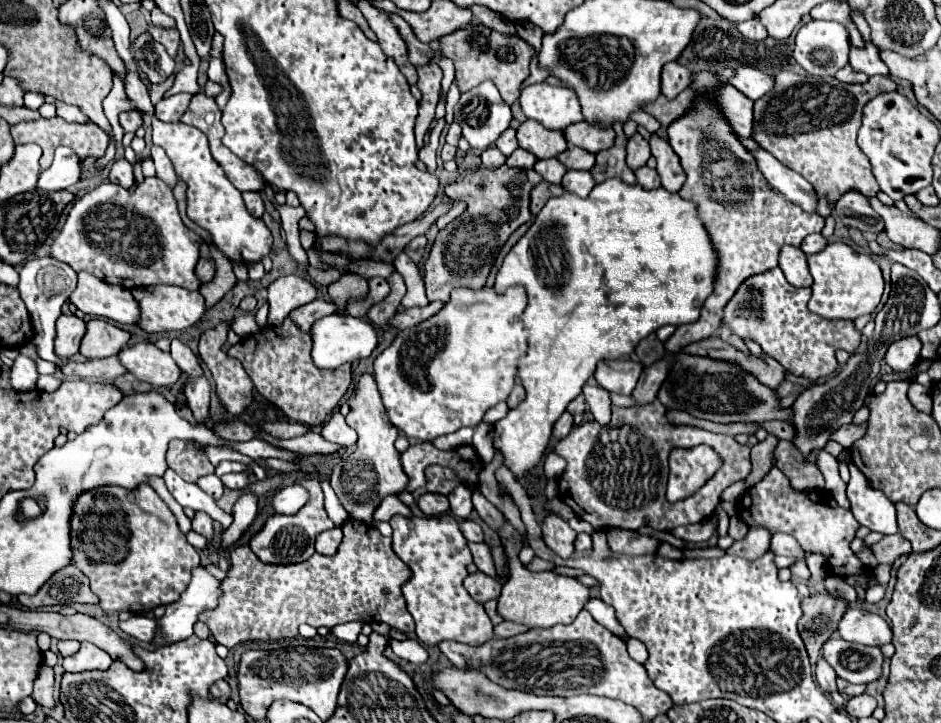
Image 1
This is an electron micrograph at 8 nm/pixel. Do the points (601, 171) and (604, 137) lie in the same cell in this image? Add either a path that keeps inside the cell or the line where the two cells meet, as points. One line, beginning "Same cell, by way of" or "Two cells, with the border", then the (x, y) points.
Two cells, with the border (596, 155), (600, 151), (608, 150), (615, 143), (616, 132), (615, 129), (612, 127)

